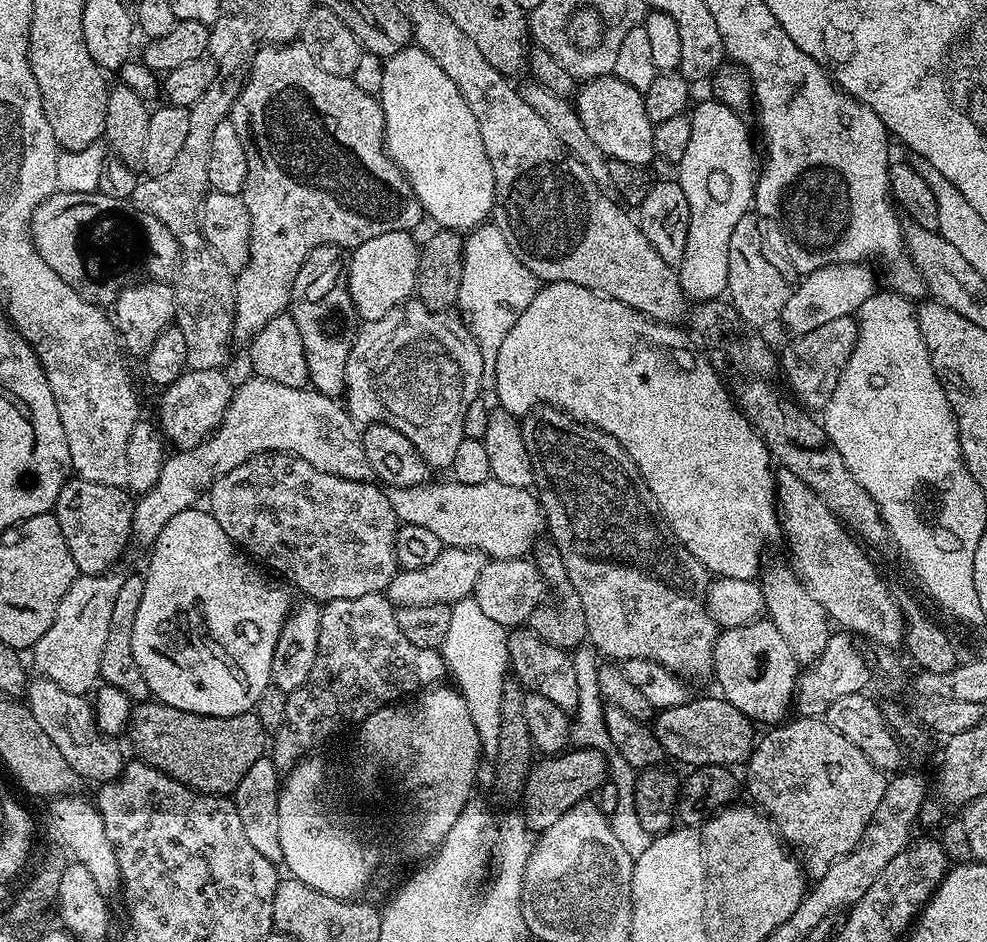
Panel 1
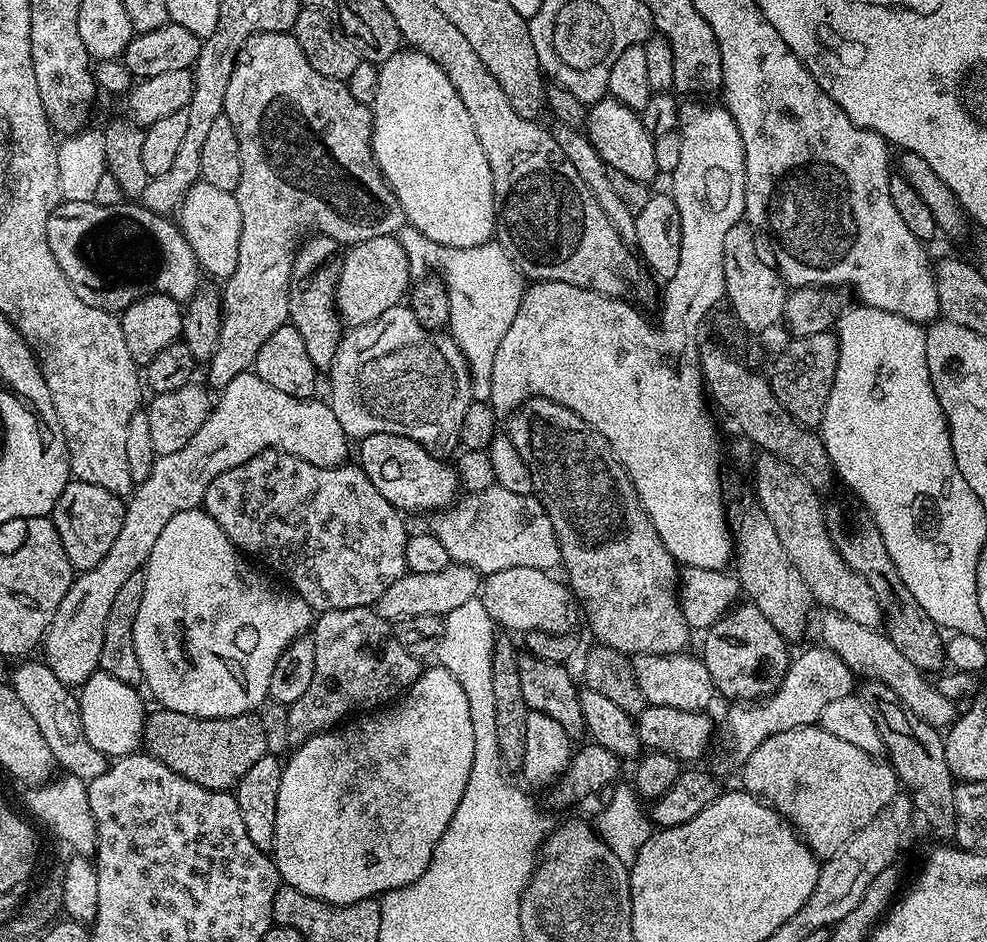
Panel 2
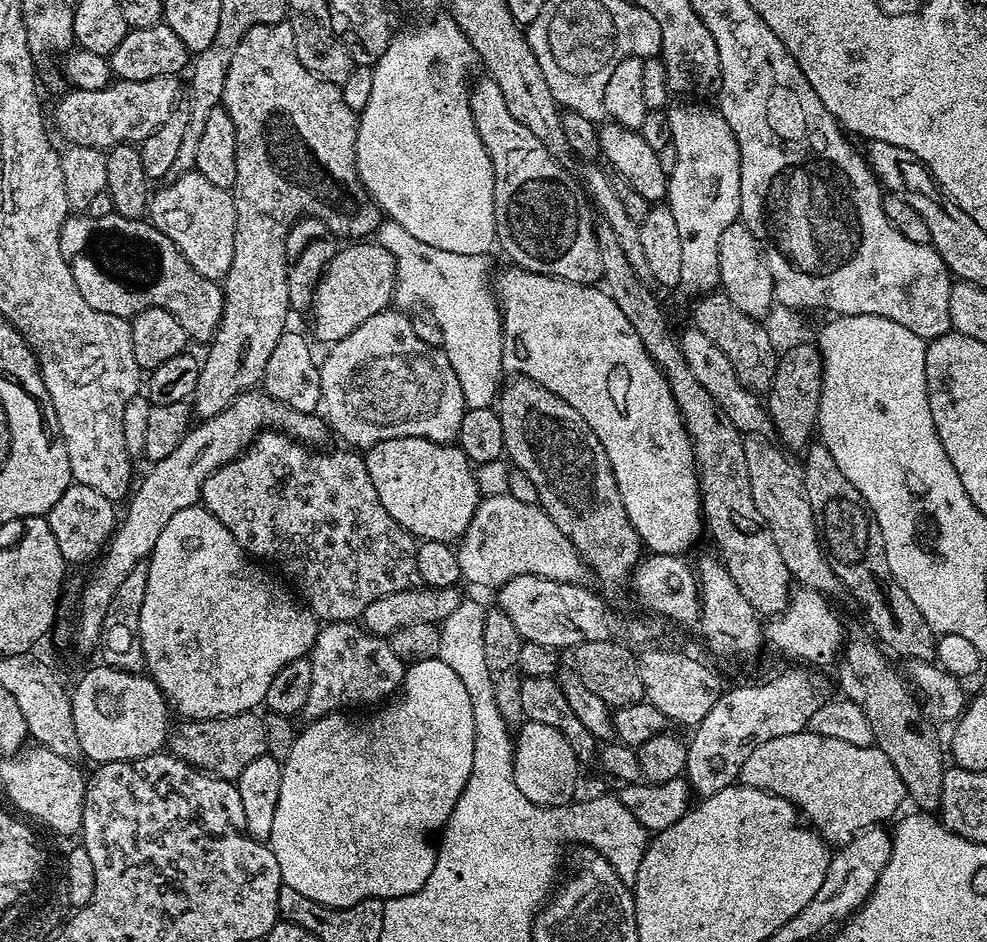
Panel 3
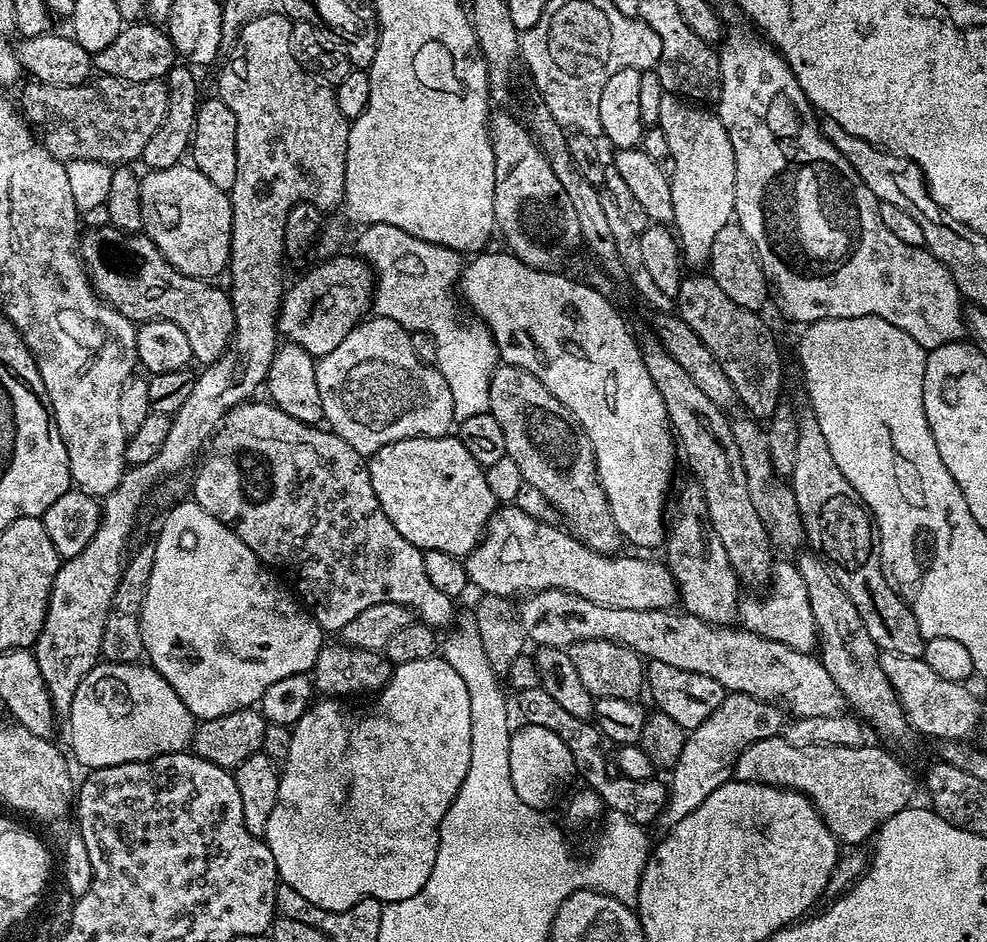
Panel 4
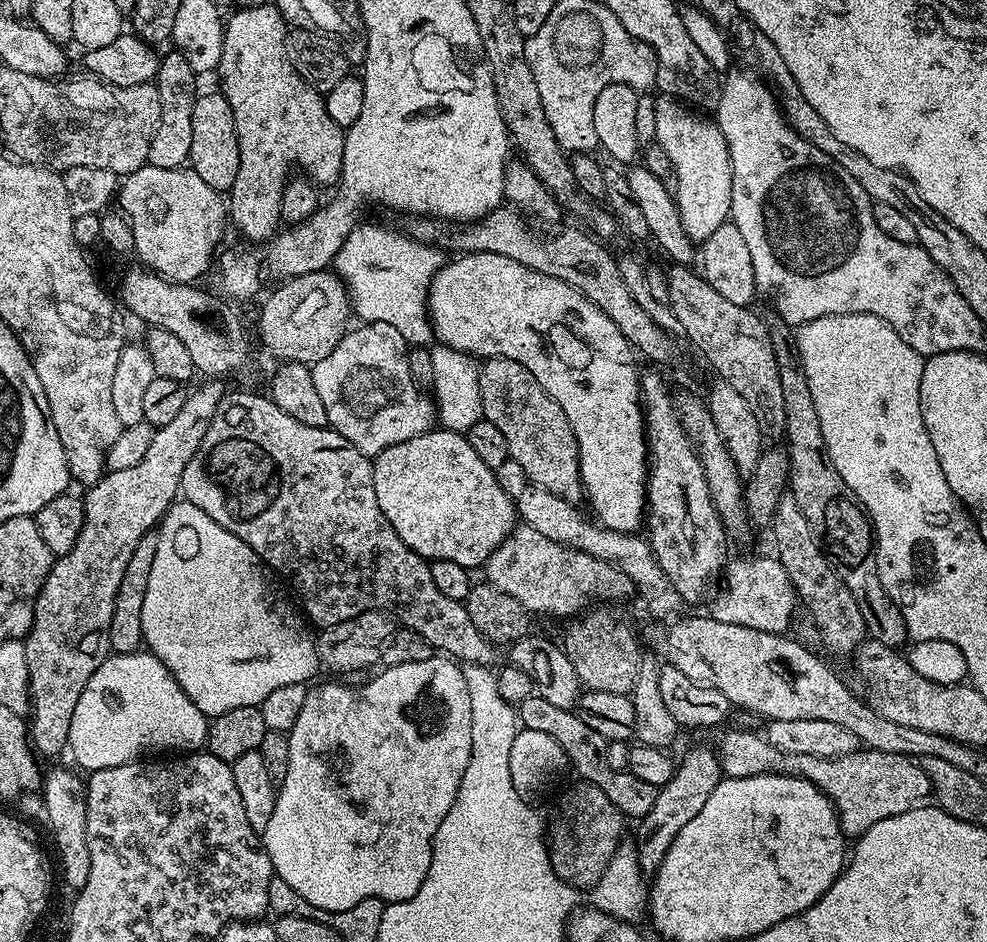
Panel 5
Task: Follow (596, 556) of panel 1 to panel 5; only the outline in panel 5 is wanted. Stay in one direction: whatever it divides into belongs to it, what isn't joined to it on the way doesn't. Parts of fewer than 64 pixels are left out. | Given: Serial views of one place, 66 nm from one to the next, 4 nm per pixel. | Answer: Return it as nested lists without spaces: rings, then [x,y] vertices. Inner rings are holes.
[[[489,356],[480,364],[480,393],[483,419],[492,422],[505,436],[509,457],[522,466],[529,481],[535,487],[550,490],[550,494],[558,494],[558,498],[579,501],[582,485],[578,442],[562,406],[542,390],[538,378],[522,362]]]

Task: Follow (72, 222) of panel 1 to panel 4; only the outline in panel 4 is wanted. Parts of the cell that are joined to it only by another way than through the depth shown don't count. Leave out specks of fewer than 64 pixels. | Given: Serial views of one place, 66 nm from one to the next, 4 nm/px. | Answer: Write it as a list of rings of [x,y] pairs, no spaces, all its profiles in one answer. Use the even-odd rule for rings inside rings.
[[[111,226],[90,228],[79,237],[78,251],[92,289],[118,314],[133,322],[174,322],[190,341],[197,365],[213,364],[228,351],[236,329],[231,295],[216,282],[187,276],[170,266],[149,236],[129,234]]]

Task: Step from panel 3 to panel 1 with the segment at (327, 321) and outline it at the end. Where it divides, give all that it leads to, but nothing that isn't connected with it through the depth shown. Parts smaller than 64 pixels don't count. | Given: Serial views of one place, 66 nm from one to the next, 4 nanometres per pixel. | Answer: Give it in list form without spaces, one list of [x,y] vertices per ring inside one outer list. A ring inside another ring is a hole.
[[[390,230],[390,234],[378,234],[378,238],[351,249],[347,261],[348,293],[361,321],[382,318],[415,293],[422,248],[412,235],[411,231]]]

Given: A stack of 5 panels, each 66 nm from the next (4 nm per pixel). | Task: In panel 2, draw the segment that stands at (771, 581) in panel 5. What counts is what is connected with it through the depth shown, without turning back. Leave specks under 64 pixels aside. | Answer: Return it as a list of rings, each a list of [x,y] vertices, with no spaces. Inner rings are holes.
[[[824,610],[819,614],[821,615],[819,643],[843,658],[853,672],[868,680],[877,680],[890,686],[890,690],[894,690],[894,694],[898,694],[900,701],[910,710],[914,710],[914,714],[918,714],[918,718],[922,718],[922,722],[926,722],[930,726],[947,730],[956,723],[958,719],[957,701],[942,695],[937,690],[935,683],[931,679],[925,678],[918,670],[918,666],[914,666],[914,662],[908,661],[898,651],[898,646],[894,646],[894,642],[890,642],[890,638],[883,631],[858,626],[858,622],[850,622],[850,618],[837,612]]]

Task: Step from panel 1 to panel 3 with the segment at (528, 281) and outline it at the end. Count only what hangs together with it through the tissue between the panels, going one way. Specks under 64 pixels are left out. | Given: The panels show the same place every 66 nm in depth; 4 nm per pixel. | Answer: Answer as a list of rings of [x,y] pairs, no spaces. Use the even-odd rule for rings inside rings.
[[[388,220],[381,223],[378,229],[378,242],[386,250],[390,250],[390,254],[396,259],[396,295],[394,304],[397,309],[408,310],[411,304],[425,304],[427,315],[432,317],[442,332],[442,350],[450,358],[450,366],[454,366],[454,374],[458,374],[458,386],[462,386],[462,398],[464,399],[465,409],[476,407],[491,408],[497,403],[498,393],[502,387],[502,379],[505,375],[502,366],[502,354],[504,353],[504,322],[502,319],[502,309],[498,303],[497,297],[494,295],[493,289],[490,287],[490,276],[488,280],[488,256],[471,256],[470,254],[450,254],[450,250],[438,250],[438,246],[426,246],[426,242],[418,242],[418,238],[414,238],[414,234],[406,234],[406,230],[402,230],[402,226],[398,226],[398,222]]]

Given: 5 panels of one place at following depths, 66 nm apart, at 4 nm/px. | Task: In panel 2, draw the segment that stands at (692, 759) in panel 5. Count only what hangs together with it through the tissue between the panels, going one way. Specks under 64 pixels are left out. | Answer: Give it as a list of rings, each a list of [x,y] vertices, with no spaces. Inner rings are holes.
[[[815,647],[806,649],[797,660],[795,657],[789,663],[788,670],[782,678],[778,690],[771,696],[755,702],[736,702],[729,707],[732,709],[728,712],[728,721],[724,724],[724,732],[728,735],[728,744],[732,747],[732,752],[737,758],[754,754],[754,750],[758,746],[762,746],[762,742],[766,742],[766,738],[770,738],[774,734],[782,734],[782,730],[794,730],[798,726],[817,723],[822,710],[826,710],[826,706],[830,706],[830,702],[835,702],[837,698],[851,696],[857,691],[857,673],[853,672],[847,662],[826,647]]]

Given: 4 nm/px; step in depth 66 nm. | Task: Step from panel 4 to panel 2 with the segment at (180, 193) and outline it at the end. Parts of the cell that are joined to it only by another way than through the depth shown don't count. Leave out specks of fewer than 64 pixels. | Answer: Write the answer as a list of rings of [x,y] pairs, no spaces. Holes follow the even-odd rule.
[[[198,182],[184,196],[178,209],[178,227],[186,238],[190,250],[196,255],[201,269],[212,276],[217,276],[220,282],[228,280],[234,274],[234,266],[238,266],[238,238],[242,236],[242,210],[238,210],[235,195],[226,190],[218,190],[218,186]]]

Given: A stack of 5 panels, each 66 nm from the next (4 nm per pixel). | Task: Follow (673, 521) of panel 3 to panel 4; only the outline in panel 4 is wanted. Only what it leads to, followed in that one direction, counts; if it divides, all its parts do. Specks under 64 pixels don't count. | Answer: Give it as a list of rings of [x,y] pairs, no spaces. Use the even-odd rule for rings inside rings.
[[[484,250],[479,254],[473,255],[472,260],[463,265],[462,275],[458,281],[458,292],[464,300],[477,312],[479,319],[488,325],[492,332],[492,337],[496,339],[496,348],[500,352],[500,358],[503,363],[513,364],[538,378],[558,402],[562,402],[570,410],[572,417],[580,423],[580,429],[590,438],[590,446],[594,450],[596,459],[596,469],[598,478],[602,482],[602,490],[610,502],[610,514],[614,514],[614,524],[618,526],[621,537],[628,540],[636,548],[656,548],[665,543],[666,540],[666,512],[664,516],[664,503],[668,500],[668,483],[672,480],[672,467],[678,460],[678,444],[674,439],[674,433],[668,422],[668,415],[662,402],[662,394],[658,394],[658,386],[654,386],[654,378],[650,378],[650,370],[642,362],[640,345],[637,337],[632,337],[632,332],[628,329],[626,321],[620,317],[620,312],[607,300],[605,294],[599,288],[593,288],[591,283],[584,282],[579,284],[576,280],[571,280],[568,276],[559,276],[561,273],[556,270],[545,270],[543,268],[532,268],[528,264],[523,264],[518,257],[513,256],[508,250],[502,252],[492,252],[493,250]]]

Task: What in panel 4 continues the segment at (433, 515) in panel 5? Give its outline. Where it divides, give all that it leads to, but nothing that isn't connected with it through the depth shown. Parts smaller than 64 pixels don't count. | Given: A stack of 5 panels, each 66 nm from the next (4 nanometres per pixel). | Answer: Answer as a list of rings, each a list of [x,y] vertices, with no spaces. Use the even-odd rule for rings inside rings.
[[[456,434],[447,436],[415,436],[398,442],[383,444],[378,451],[367,457],[370,486],[374,486],[374,494],[378,494],[378,502],[394,522],[394,530],[406,538],[416,548],[429,552],[442,550],[445,554],[466,558],[476,549],[484,530],[488,527],[488,519],[496,513],[498,501],[490,494],[490,486],[486,486],[484,468],[474,460]]]

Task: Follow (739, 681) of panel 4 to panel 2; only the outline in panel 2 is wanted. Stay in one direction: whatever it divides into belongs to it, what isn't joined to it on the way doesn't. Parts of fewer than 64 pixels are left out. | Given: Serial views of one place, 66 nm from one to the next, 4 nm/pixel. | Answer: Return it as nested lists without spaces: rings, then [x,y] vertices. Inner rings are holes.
[[[510,566],[510,570],[498,570],[487,576],[478,597],[494,624],[509,633],[549,632],[567,636],[577,631],[576,623],[579,620],[581,623],[582,608],[567,583],[552,576],[551,571]]]

